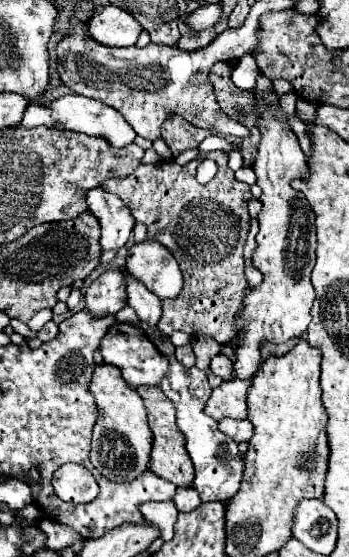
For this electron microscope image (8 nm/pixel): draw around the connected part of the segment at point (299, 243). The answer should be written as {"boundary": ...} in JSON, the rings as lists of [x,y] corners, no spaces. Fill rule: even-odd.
{"boundary":[[[256,96],[256,114],[258,114],[258,120],[256,120],[256,126],[262,134],[262,140],[260,140],[260,146],[258,146],[258,156],[252,164],[252,170],[256,172],[256,184],[262,188],[262,210],[258,214],[258,222],[260,222],[260,232],[256,234],[256,250],[252,254],[252,264],[254,268],[258,268],[264,276],[262,284],[260,286],[248,286],[248,294],[246,294],[246,300],[244,300],[244,306],[242,306],[242,312],[238,312],[238,332],[240,338],[238,338],[238,346],[234,350],[236,354],[236,360],[234,360],[234,378],[240,378],[240,380],[252,380],[252,376],[258,372],[260,364],[262,364],[262,356],[260,356],[260,350],[266,342],[270,344],[282,344],[290,338],[298,338],[298,336],[304,336],[312,316],[310,316],[310,308],[312,308],[312,302],[314,302],[314,288],[312,288],[312,282],[310,282],[310,272],[314,268],[314,260],[316,260],[316,228],[314,228],[314,214],[310,210],[310,204],[308,200],[292,190],[290,182],[294,178],[300,178],[300,176],[306,176],[308,174],[308,164],[306,164],[306,156],[304,152],[300,150],[300,144],[298,144],[298,138],[296,134],[292,132],[292,128],[286,124],[286,122],[280,122],[278,116],[274,112],[268,110],[268,106]]]}

